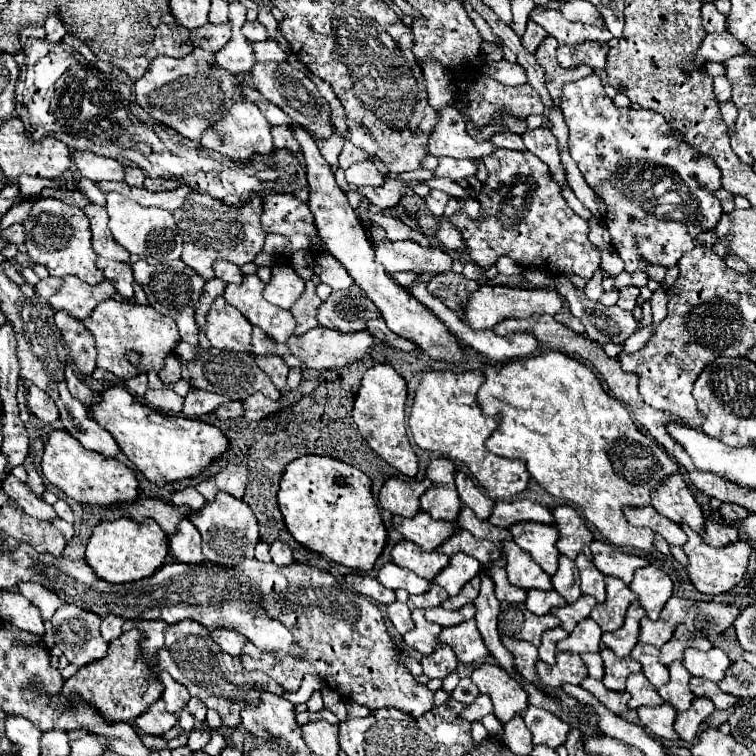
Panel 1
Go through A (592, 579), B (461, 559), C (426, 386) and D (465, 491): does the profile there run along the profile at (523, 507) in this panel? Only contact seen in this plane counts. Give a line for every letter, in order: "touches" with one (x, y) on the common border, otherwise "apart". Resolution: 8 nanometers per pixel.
A: apart
B: apart
C: touches (506, 499)
D: touches (491, 510)

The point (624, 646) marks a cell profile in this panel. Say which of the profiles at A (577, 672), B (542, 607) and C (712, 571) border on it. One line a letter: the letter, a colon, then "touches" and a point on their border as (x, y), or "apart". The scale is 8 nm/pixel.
A: apart
B: apart
C: apart

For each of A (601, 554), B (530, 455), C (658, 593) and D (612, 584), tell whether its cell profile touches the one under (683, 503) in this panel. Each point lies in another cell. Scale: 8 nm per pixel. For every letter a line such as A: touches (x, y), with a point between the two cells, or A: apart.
A: apart
B: touches (660, 485)
C: apart
D: apart

